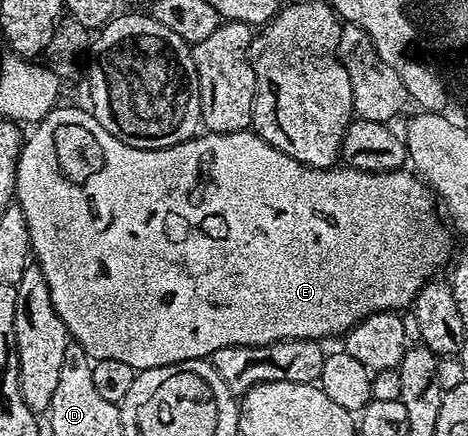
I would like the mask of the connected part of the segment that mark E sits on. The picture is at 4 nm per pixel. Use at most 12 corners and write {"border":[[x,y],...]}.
{"border":[[55,106],[16,204],[135,370],[325,341],[451,259],[413,171]]}

